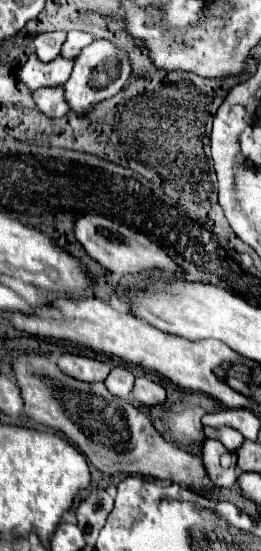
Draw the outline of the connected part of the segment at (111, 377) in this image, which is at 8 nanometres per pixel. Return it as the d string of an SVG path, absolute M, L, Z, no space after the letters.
M114 366L106 378L106 386L108 390L114 394L114 396L120 396L120 398L126 398L130 396L130 390L132 390L132 384L134 382L134 374L124 368L124 366Z

